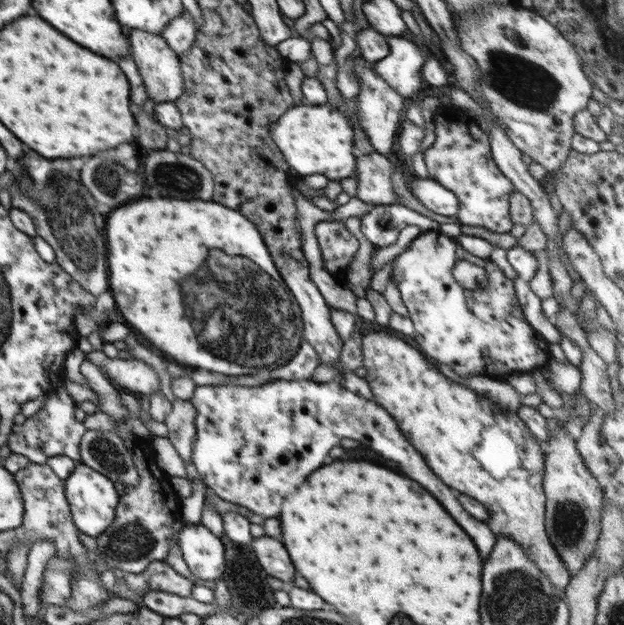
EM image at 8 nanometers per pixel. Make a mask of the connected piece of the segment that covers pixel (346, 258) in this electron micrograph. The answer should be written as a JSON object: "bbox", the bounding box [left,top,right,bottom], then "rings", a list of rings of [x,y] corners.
{"bbox":[315,220,360,279],"rings":[[[343,220],[319,222],[315,226],[315,234],[324,268],[335,279],[343,277],[360,247],[359,241],[349,233]]]}

